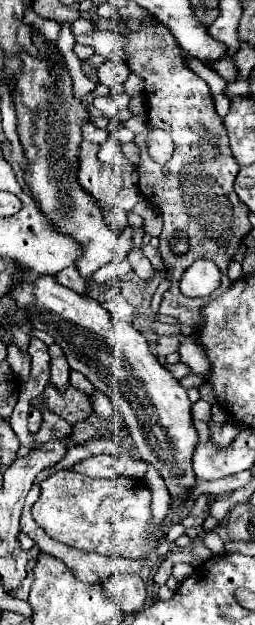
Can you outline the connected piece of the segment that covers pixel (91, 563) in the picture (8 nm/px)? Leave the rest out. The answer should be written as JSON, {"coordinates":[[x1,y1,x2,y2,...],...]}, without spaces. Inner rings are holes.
{"coordinates":[[36,482,33,484,31,490,29,491,25,504,22,509,22,514,20,518,20,531,25,532,37,546,41,552,47,552,51,556,55,556,57,560,61,560,73,574,77,580,81,580,83,584,99,584,99,582,105,582,107,578,115,576,115,574,121,574,121,576,127,576,127,574,133,574,133,572,139,572,145,563,145,559,132,560,127,558,109,558,109,556,101,556,101,554,91,554,91,552,81,552,81,550,73,550,61,542,55,542,51,540,39,526,37,522,33,520,31,509,33,504,39,499,40,496,40,486]]}

